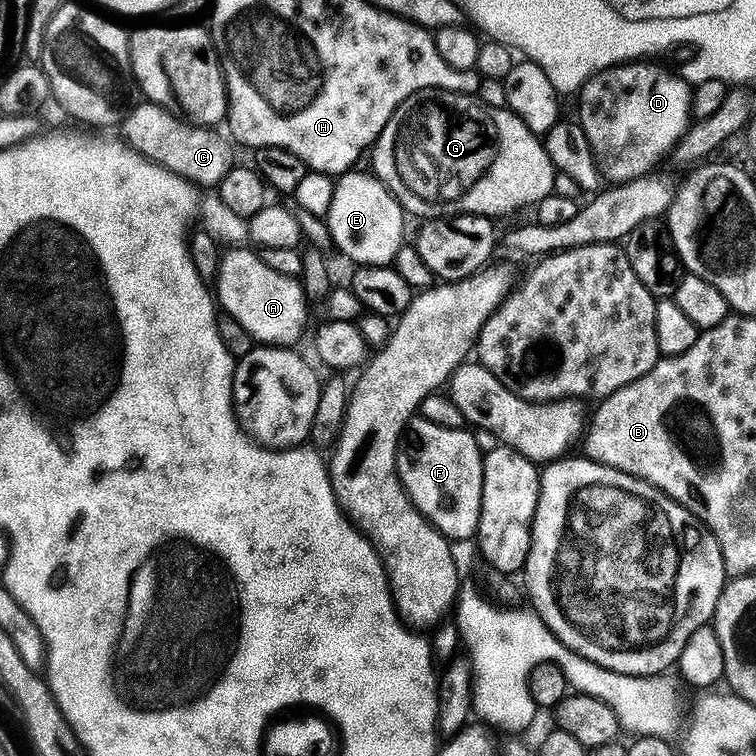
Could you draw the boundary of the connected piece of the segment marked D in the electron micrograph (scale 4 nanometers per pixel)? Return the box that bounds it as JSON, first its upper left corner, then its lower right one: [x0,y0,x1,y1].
[578,62,693,182]

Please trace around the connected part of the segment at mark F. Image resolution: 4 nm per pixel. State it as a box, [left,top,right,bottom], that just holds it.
[396,418,484,541]

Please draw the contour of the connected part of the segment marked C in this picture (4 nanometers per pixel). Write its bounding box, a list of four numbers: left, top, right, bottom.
[122,104,234,189]

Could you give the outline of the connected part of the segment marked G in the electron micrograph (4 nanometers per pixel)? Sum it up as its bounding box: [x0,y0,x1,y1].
[371,90,558,222]

